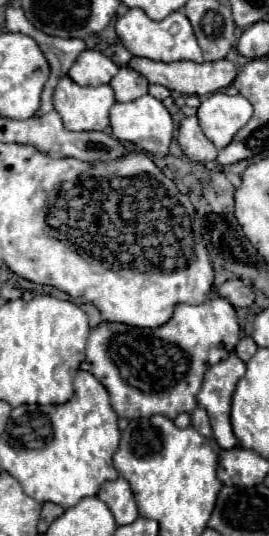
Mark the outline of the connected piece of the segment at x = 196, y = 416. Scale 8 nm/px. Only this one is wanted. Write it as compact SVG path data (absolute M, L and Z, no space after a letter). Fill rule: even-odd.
M195 408L191 412L191 424L197 428L197 432L203 432L203 436L211 436L211 426L209 426L209 416L203 408Z

